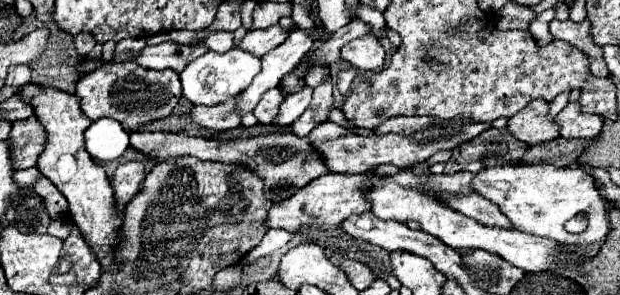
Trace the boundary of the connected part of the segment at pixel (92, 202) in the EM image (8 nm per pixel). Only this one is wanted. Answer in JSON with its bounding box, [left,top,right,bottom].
[18,83,124,271]

